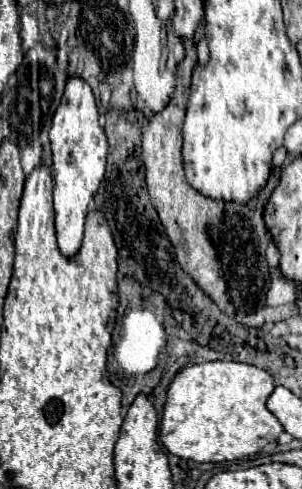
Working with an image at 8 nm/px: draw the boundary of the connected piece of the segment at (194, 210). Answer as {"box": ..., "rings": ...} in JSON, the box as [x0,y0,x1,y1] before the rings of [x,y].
{"box":[141,42,271,316],"rings":[[[185,42],[185,58],[175,70],[175,92],[165,110],[153,114],[143,126],[141,148],[147,190],[151,204],[165,226],[179,266],[199,284],[199,288],[219,306],[221,312],[229,316],[249,314],[265,304],[265,248],[271,242],[271,234],[265,228],[261,212],[237,202],[229,202],[227,208],[225,202],[211,200],[195,192],[183,176],[181,126],[187,108],[187,88],[191,84],[191,72],[195,64],[195,44]]]}

